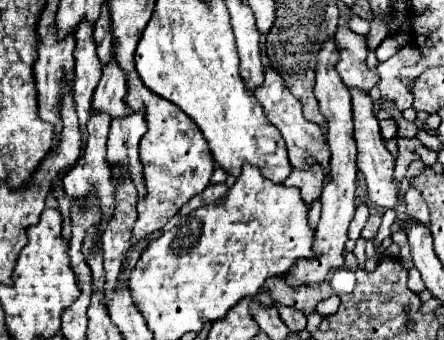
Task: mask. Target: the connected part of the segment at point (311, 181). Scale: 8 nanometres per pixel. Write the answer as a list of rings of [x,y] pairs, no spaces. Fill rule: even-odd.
[[[312,166],[312,170],[292,170],[292,174],[282,182],[284,186],[294,186],[300,190],[300,196],[304,198],[306,206],[310,208],[314,200],[320,200],[322,184],[324,184],[324,172],[320,166]]]

